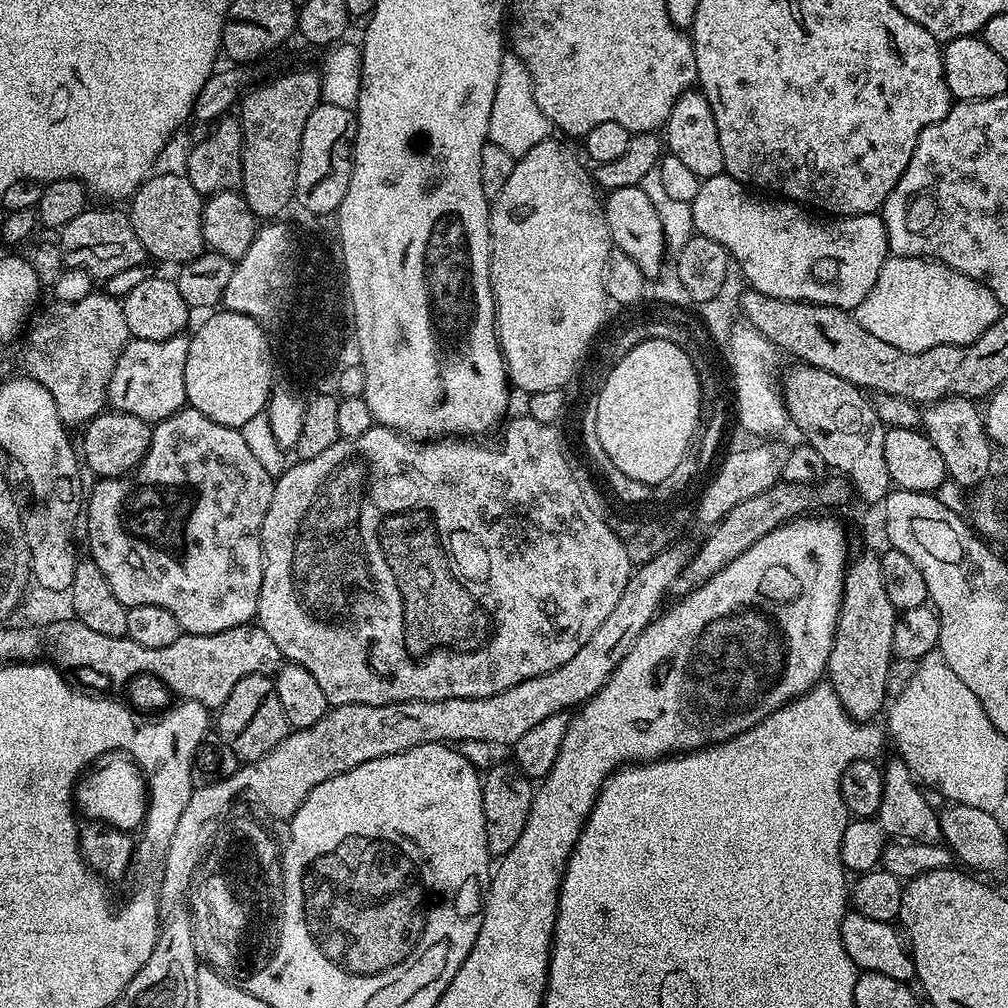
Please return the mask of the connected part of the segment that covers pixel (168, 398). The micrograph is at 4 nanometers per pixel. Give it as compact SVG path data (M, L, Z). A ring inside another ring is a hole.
M181 334L169 340L129 339L122 350L108 383L107 403L117 412L125 412L149 422L170 418L186 404L184 363L189 337Z

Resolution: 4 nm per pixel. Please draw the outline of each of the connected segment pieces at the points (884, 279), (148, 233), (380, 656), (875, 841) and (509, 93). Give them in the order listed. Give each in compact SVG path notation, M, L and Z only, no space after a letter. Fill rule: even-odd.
M889 255L878 282L870 286L870 294L855 309L858 323L874 338L890 342L907 352L921 352L943 344L973 344L1002 311L991 289L983 282L922 256Z
M164 172L161 176L149 175L141 184L139 190L130 197L130 219L134 226L134 234L138 234L138 242L142 242L145 253L156 260L165 260L168 264L179 266L189 260L198 258L206 250L204 235L202 234L202 214L204 200L200 192L188 181L187 175L176 172Z
M521 414L517 420L507 421L508 429L504 432L504 445L501 448L479 448L464 438L442 438L437 442L417 442L411 438L405 438L401 433L392 428L374 426L366 430L366 434L358 434L358 438L339 439L330 446L330 450L322 450L318 458L309 460L297 459L289 463L280 476L275 477L272 486L272 497L270 498L269 509L266 510L265 518L261 526L261 550L263 552L264 573L262 574L261 592L257 602L255 619L262 630L270 634L274 646L278 646L281 657L285 661L293 664L301 664L306 670L314 674L318 686L322 686L322 694L326 694L329 705L337 704L369 704L370 706L382 706L383 704L401 704L404 700L449 700L450 698L486 698L506 690L510 686L518 686L518 682L526 682L530 678L538 678L550 670L558 670L562 662L570 662L578 650L582 650L584 643L606 622L606 617L610 615L610 610L618 603L618 598L622 598L622 590L626 590L626 582L631 578L634 566L630 562L628 552L624 544L616 544L612 540L612 532L584 508L584 500L580 500L580 489L583 483L579 484L576 490L572 490L572 480L578 475L577 469L573 467L566 474L556 474L556 464L558 458L570 458L570 452L564 447L564 440L560 437L560 428L554 424L546 422L534 422L534 418L527 414Z
M893 758L888 765L886 763L883 765L882 771L884 789L882 790L882 802L878 813L878 821L880 820L881 825L872 824L876 822L852 822L842 834L840 860L849 873L870 872L881 863L886 843L884 828L892 835L889 837L903 838L905 841L917 844L935 844L941 839L940 817L937 809L932 809L931 802L919 792L921 789L908 765L899 758Z
M505 51L498 70L498 90L494 90L494 106L490 106L488 140L502 146L506 154L519 158L534 150L538 142L549 139L549 136L550 125L546 114L538 110L530 70L526 70L522 58L518 58L515 52Z

